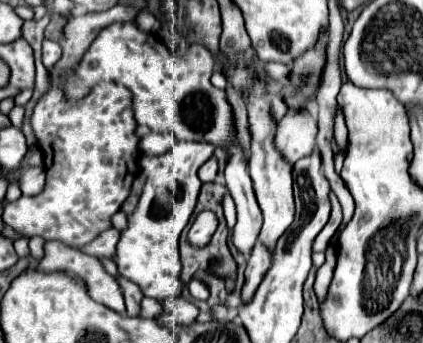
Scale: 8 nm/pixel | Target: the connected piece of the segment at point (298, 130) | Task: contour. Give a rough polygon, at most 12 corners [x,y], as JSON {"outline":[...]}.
{"outline":[[289,109],[275,145],[289,163],[315,149],[317,121]]}

